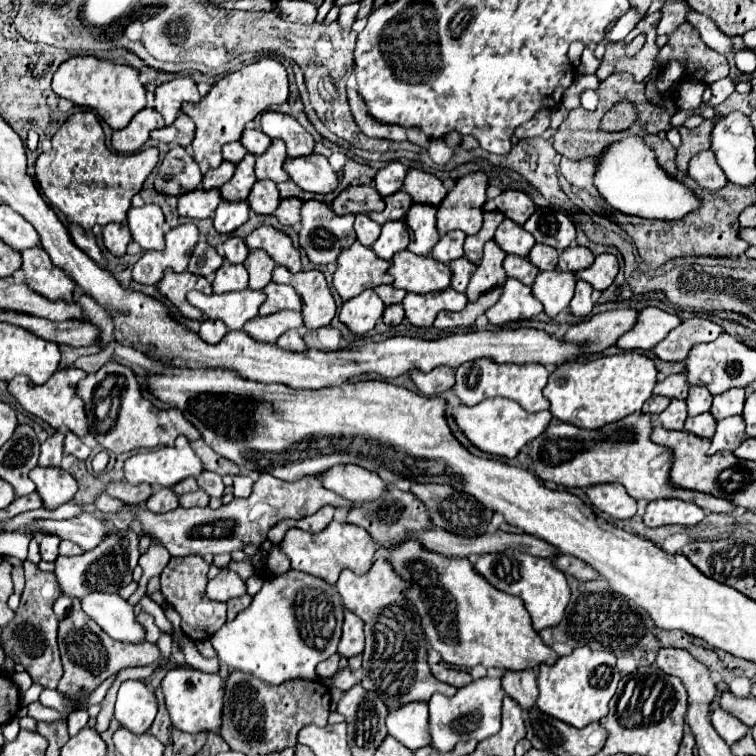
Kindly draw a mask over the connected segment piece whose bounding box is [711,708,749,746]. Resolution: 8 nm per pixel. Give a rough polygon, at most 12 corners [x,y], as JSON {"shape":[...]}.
{"shape":[[717,708],[711,724],[727,746],[749,732],[743,722]]}

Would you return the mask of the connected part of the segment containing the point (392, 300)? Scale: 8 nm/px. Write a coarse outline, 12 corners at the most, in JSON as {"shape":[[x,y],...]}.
{"shape":[[379,284],[375,292],[389,304],[399,304],[407,292],[391,284]]}

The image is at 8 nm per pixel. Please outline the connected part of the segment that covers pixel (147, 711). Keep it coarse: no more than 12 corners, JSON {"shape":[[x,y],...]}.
{"shape":[[139,680],[119,688],[115,718],[133,734],[153,724],[155,692]]}

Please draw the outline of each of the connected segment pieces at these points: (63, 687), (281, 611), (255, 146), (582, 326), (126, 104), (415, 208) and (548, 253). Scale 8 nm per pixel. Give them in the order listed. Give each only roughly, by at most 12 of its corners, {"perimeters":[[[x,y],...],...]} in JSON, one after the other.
{"perimeters":[[[73,598],[59,624],[67,696],[121,668],[167,664],[155,644],[107,636]],[[289,570],[211,644],[263,682],[337,654],[335,586]],[[249,126],[241,136],[247,152],[259,156],[269,148],[271,138]],[[609,310],[573,324],[567,342],[597,354],[635,326],[641,310]],[[73,56],[53,92],[125,128],[147,106],[139,72]],[[413,204],[405,222],[413,234],[409,250],[429,256],[439,240],[435,206]],[[535,244],[529,260],[539,270],[557,266],[557,250]]]}

